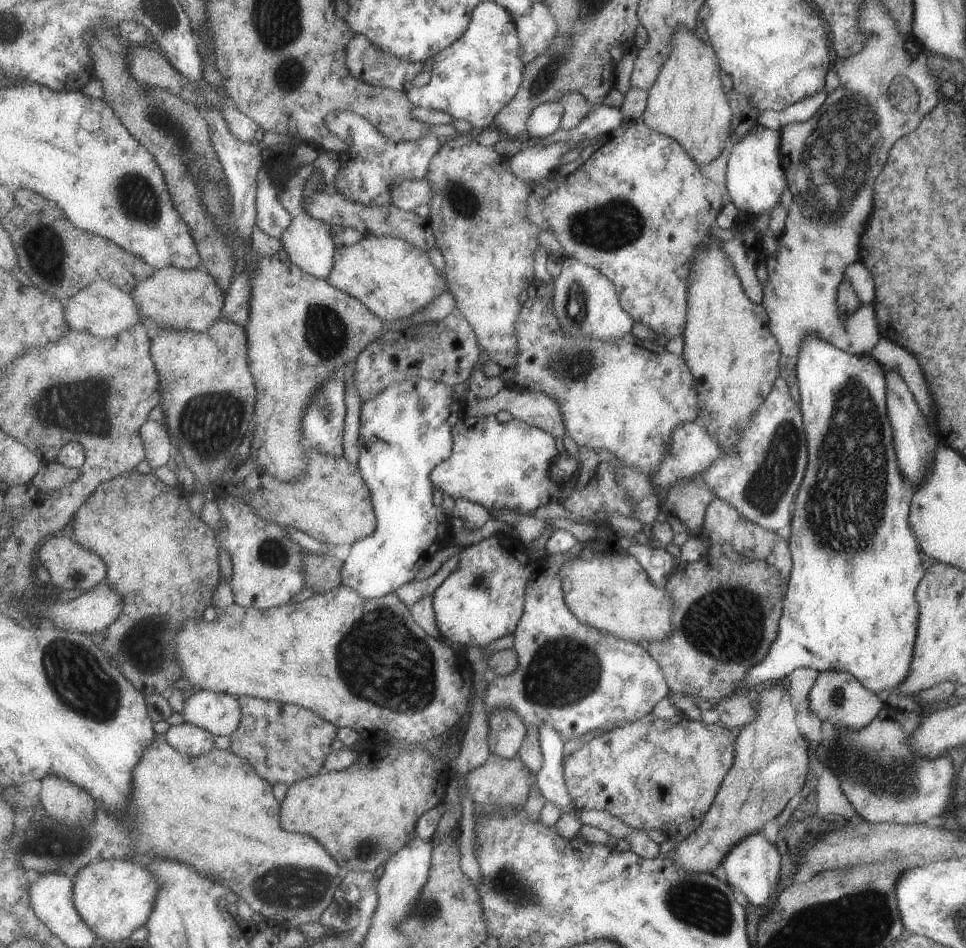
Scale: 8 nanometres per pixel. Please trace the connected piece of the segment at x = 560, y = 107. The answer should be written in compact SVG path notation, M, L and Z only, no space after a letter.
M553 101L539 105L527 122L526 137L543 138L553 134L557 128L561 128L562 118L566 108L561 101Z

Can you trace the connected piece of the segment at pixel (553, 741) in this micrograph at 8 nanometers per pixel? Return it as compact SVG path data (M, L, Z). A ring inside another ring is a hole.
M553 723L538 726L538 730L544 758L543 768L537 776L539 791L547 801L557 803L563 812L571 812L573 809L577 811L564 777L566 741Z

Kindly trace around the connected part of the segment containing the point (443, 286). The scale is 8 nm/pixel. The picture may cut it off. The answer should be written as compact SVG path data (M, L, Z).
M369 235L352 245L340 247L340 257L328 276L328 281L363 301L373 314L382 319L394 321L410 317L448 290L446 277L433 264L428 252L409 241L392 236Z

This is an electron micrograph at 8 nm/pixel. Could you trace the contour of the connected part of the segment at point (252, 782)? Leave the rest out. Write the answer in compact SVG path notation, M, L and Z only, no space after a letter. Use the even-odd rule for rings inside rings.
M162 734L150 744L142 762L135 767L134 782L135 804L131 804L131 816L127 820L98 808L97 820L89 827L74 827L47 815L39 807L36 810L43 815L41 820L37 820L36 814L29 813L26 829L16 831L7 846L20 854L19 862L27 870L39 874L60 872L71 878L83 867L100 859L165 855L193 865L202 875L227 885L261 919L269 918L294 927L320 922L321 915L330 907L342 885L345 872L313 836L292 833L283 828L281 802L273 794L274 784L259 776L255 767L243 757L216 746L199 756L186 755L173 748Z

